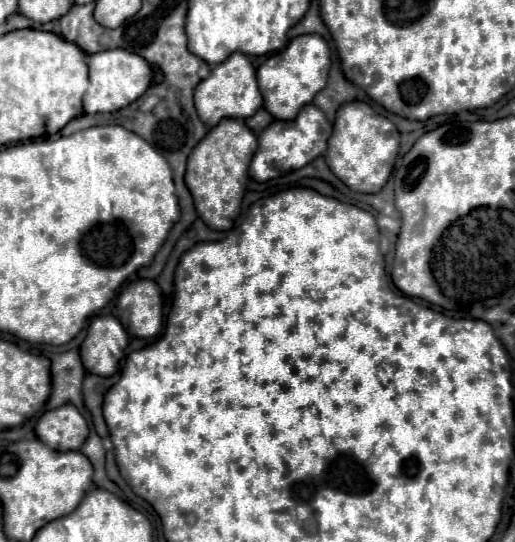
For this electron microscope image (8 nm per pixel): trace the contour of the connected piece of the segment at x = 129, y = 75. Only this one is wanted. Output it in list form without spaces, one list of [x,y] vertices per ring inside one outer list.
[[[121,48],[85,56],[85,62],[89,62],[89,88],[83,96],[83,110],[87,114],[117,112],[135,102],[151,84],[149,64],[141,56],[135,56],[133,52]]]

